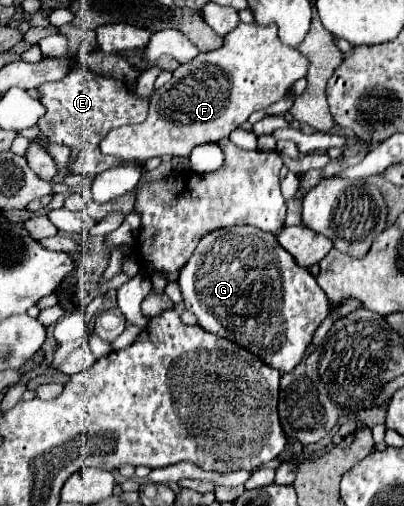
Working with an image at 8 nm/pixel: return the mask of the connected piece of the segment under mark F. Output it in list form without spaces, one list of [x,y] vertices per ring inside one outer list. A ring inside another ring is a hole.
[[[240,23],[234,31],[230,31],[224,37],[222,47],[208,51],[206,57],[202,57],[200,53],[192,61],[182,63],[172,73],[172,79],[164,87],[152,93],[148,119],[138,125],[126,125],[126,127],[112,129],[100,141],[100,151],[112,157],[120,157],[120,159],[138,159],[140,163],[144,163],[150,157],[162,157],[162,155],[190,157],[194,147],[228,137],[236,127],[240,127],[250,117],[250,113],[268,109],[272,103],[280,101],[298,79],[306,77],[308,65],[310,65],[308,59],[302,53],[298,53],[298,49],[280,43],[276,25],[260,27],[258,23],[252,23],[252,25]]]

